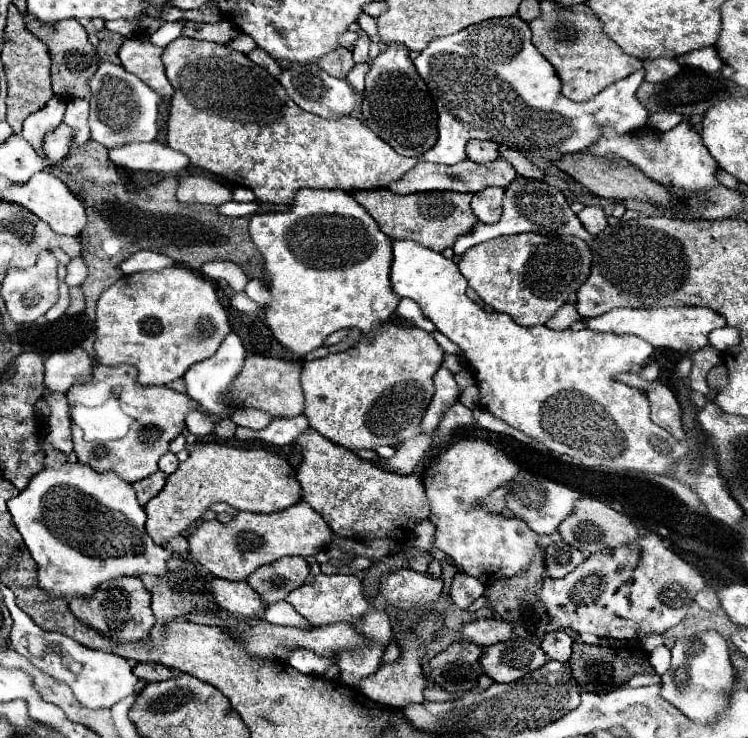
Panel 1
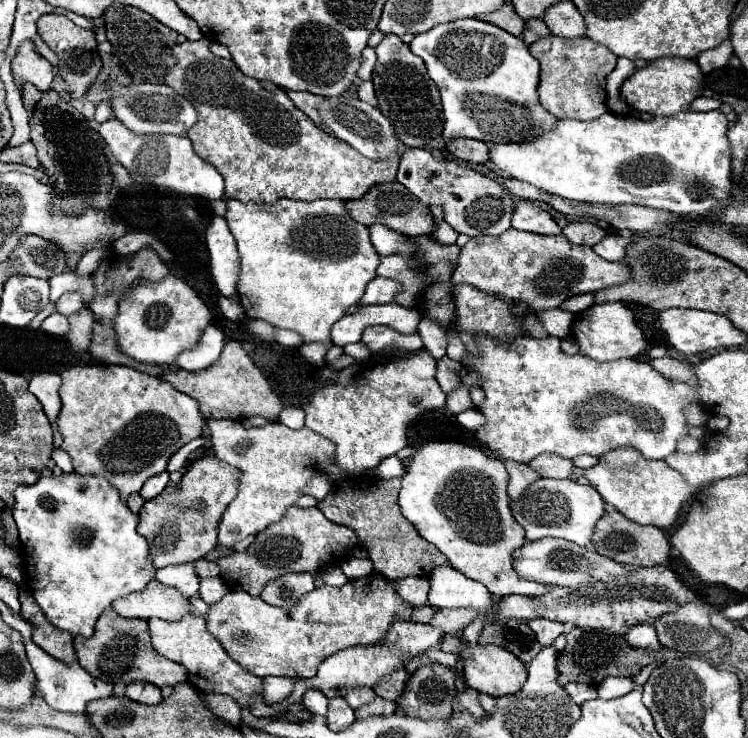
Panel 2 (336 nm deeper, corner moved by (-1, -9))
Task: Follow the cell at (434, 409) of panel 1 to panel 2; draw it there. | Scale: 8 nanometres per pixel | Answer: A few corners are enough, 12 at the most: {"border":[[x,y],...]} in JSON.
{"border":[[426,314],[418,334],[434,360],[446,356],[446,334]]}

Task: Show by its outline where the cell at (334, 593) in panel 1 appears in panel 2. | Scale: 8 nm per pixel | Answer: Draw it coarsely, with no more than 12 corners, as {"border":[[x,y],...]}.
{"border":[[378,572],[292,608],[228,592],[208,630],[244,670],[314,678],[412,620]]}

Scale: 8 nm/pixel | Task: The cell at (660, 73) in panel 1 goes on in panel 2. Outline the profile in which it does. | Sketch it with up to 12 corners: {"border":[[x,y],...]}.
{"border":[[660,58],[622,84],[638,112],[672,116],[700,90],[694,60]]}

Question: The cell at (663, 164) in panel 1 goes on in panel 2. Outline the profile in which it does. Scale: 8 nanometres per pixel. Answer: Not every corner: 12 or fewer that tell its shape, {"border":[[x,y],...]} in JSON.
{"border":[[720,110],[558,120],[500,176],[588,204],[730,204]]}

